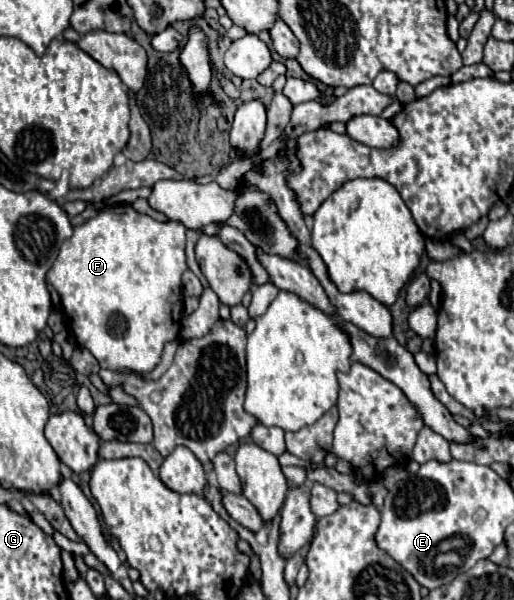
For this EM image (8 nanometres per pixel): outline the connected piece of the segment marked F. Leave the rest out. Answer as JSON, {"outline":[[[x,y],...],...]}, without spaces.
{"outline":[[[113,205],[99,211],[85,225],[75,227],[73,235],[61,245],[59,255],[47,273],[47,281],[61,295],[63,309],[67,301],[65,317],[77,345],[87,347],[101,367],[149,373],[159,363],[163,345],[177,339],[183,313],[181,275],[187,269],[185,233],[187,229],[181,223],[159,223],[149,215],[137,213],[131,205]]]}

